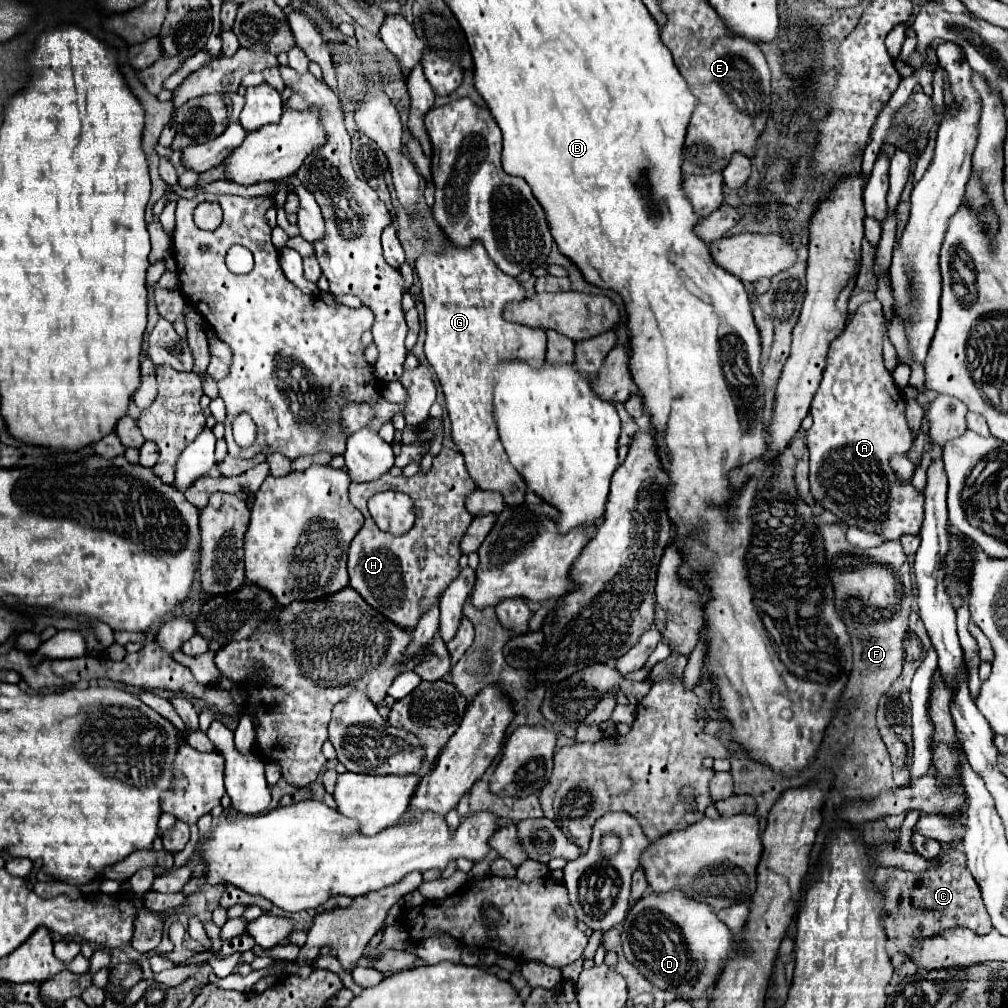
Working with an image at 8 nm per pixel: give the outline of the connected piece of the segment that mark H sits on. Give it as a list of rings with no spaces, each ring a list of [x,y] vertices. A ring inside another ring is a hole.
[[[442,450],[428,474],[414,474],[412,478],[384,474],[374,482],[352,482],[350,502],[364,514],[364,526],[354,536],[348,552],[350,586],[384,618],[404,630],[416,628],[422,614],[438,604],[442,592],[458,576],[460,566],[460,538],[470,526],[472,516],[466,512],[466,496],[476,490],[474,480],[468,476],[464,456],[456,450]],[[398,490],[414,500],[416,524],[408,534],[392,536],[378,530],[366,502],[376,492]]]

